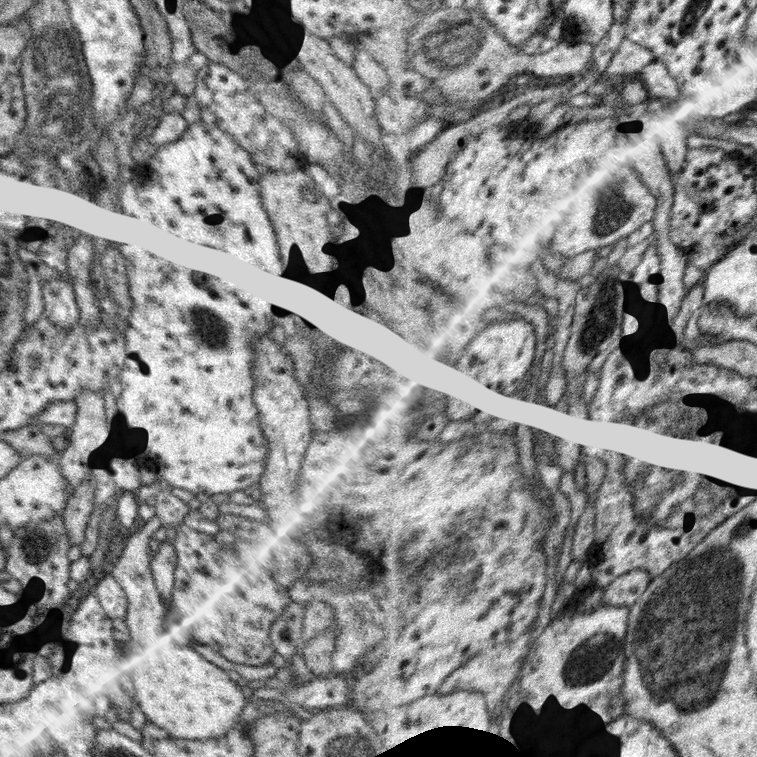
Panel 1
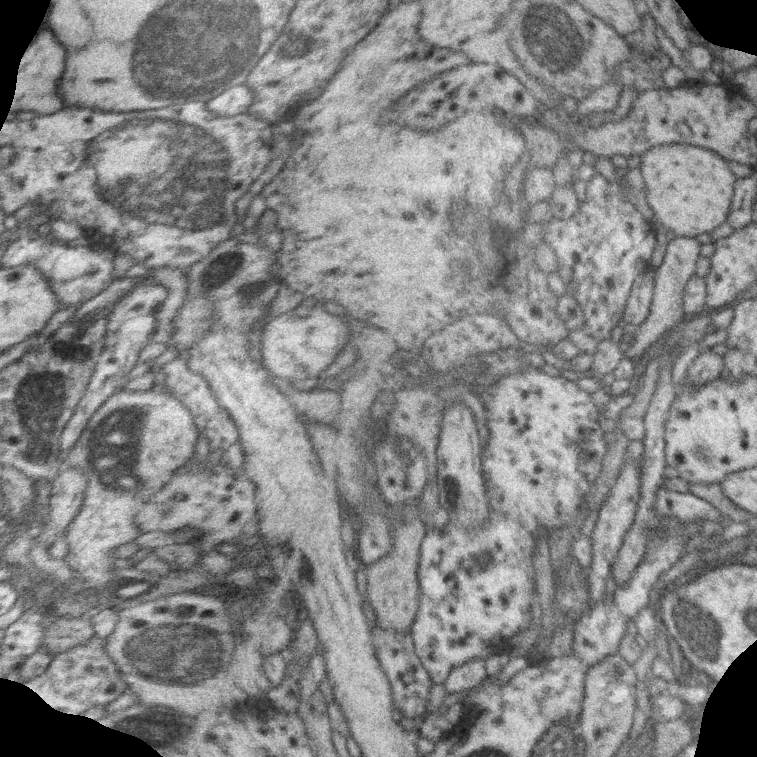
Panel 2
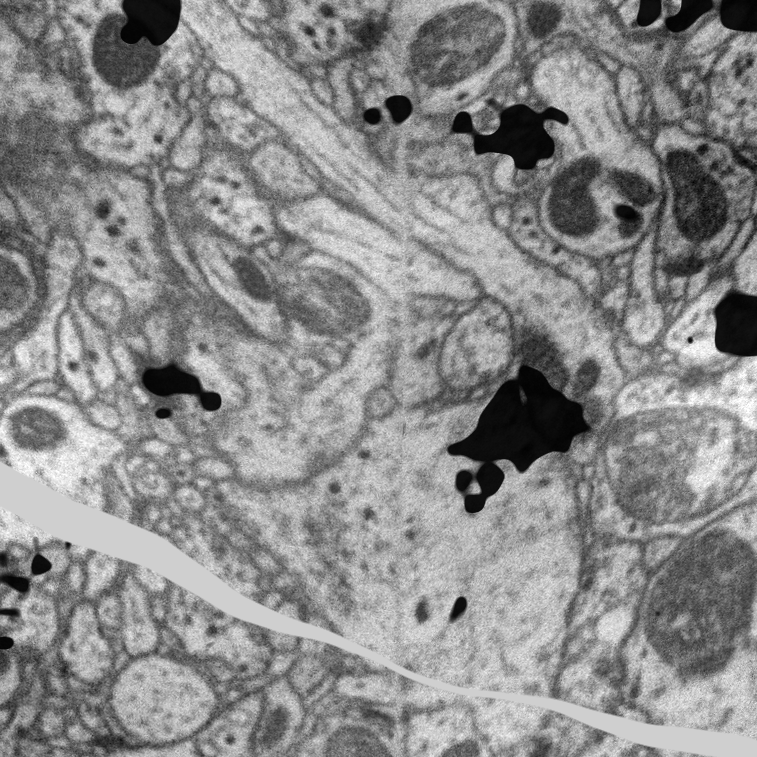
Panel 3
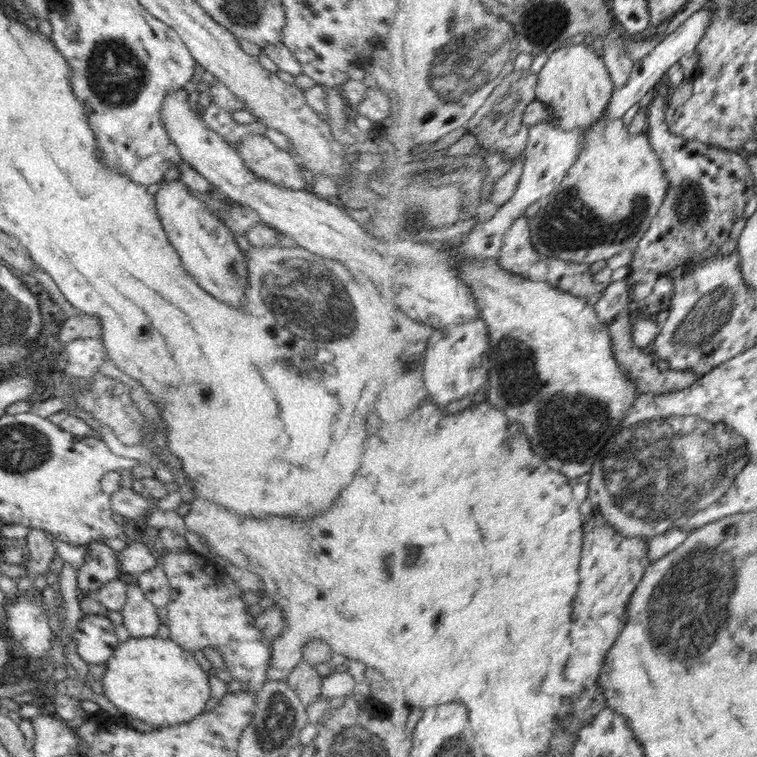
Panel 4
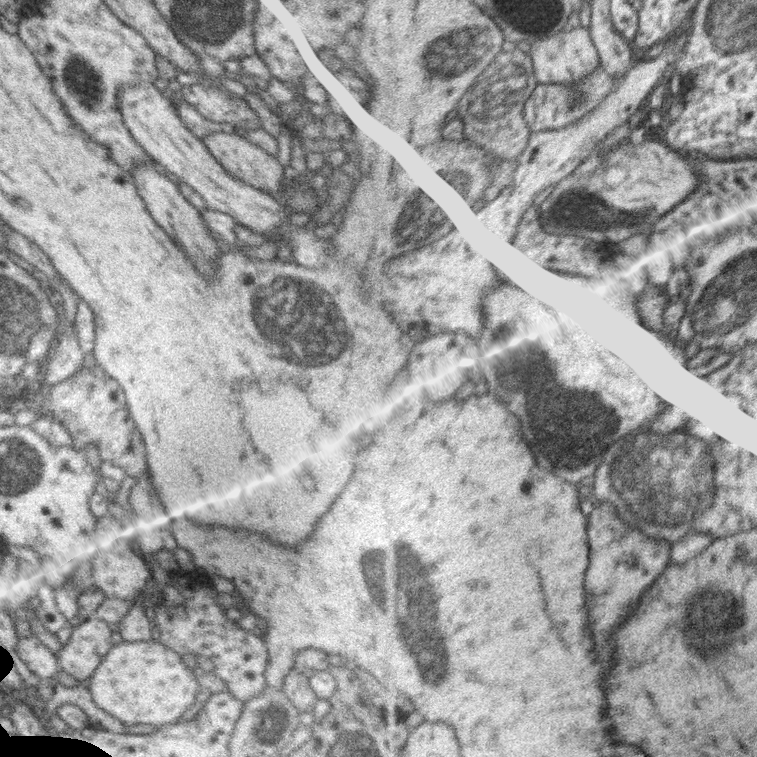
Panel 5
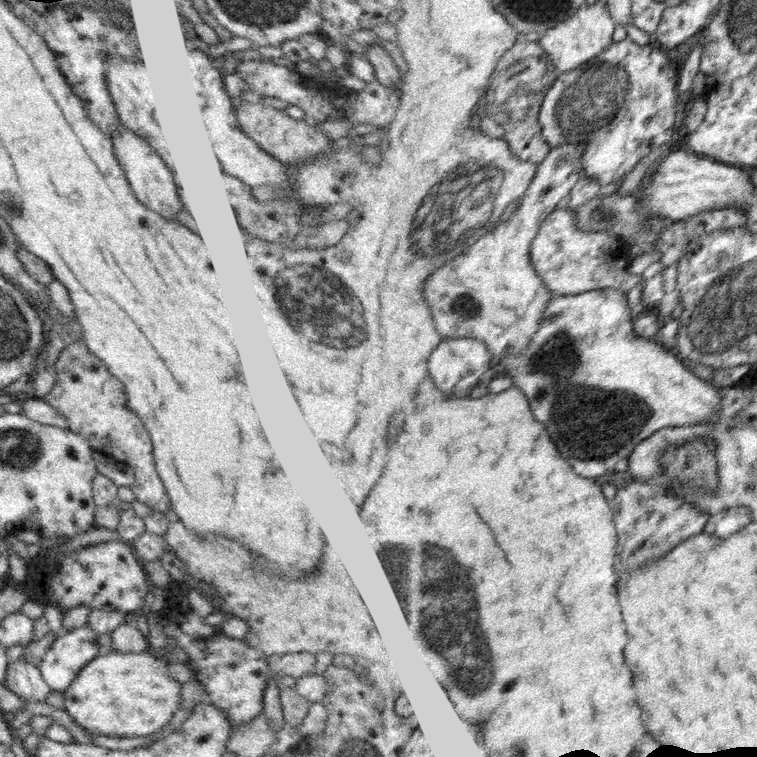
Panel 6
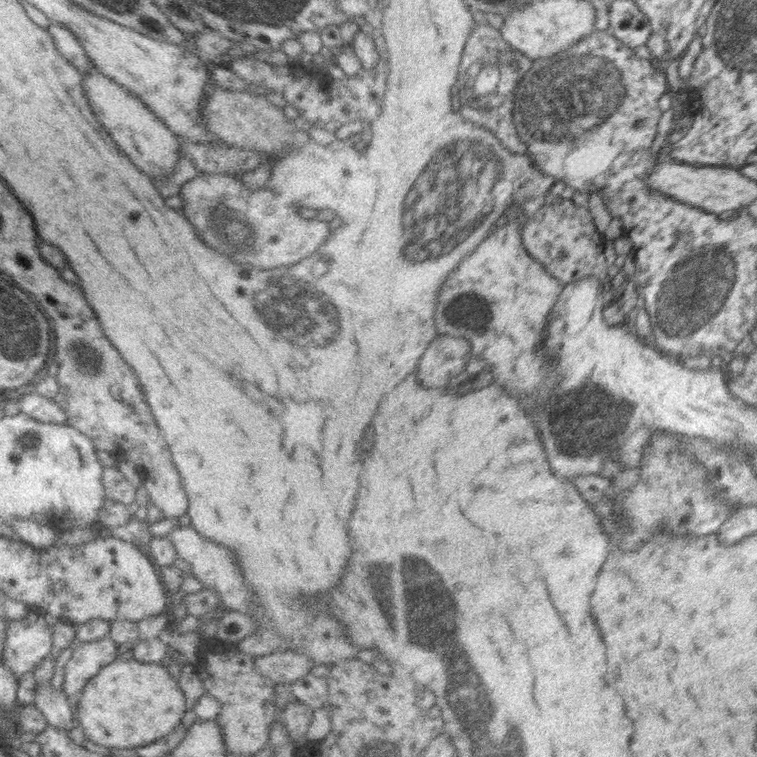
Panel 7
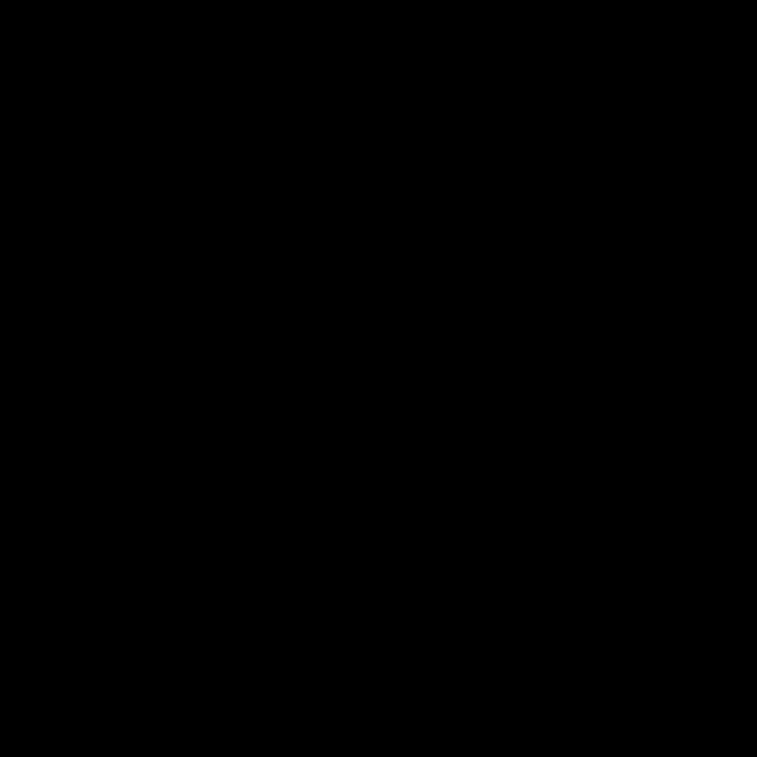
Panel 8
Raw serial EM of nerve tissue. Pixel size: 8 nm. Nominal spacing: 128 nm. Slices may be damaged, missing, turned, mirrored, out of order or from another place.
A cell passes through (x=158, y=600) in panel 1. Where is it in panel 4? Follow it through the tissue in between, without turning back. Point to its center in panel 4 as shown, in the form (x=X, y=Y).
(x=141, y=619)

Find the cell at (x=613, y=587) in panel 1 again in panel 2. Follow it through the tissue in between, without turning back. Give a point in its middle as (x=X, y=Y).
(x=235, y=99)

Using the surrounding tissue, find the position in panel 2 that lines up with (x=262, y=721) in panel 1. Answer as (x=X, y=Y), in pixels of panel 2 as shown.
(x=618, y=128)

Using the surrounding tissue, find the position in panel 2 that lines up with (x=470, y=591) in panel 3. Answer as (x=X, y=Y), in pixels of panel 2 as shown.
(x=392, y=140)

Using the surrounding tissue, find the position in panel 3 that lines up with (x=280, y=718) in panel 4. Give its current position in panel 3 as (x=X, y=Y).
(x=275, y=724)

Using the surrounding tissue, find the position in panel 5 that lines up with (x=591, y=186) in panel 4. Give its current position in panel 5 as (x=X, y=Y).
(x=593, y=178)

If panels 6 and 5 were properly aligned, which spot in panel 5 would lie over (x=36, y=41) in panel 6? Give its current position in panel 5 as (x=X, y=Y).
(x=23, y=46)

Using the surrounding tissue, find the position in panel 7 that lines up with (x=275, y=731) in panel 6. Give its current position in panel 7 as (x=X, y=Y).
(x=283, y=733)

